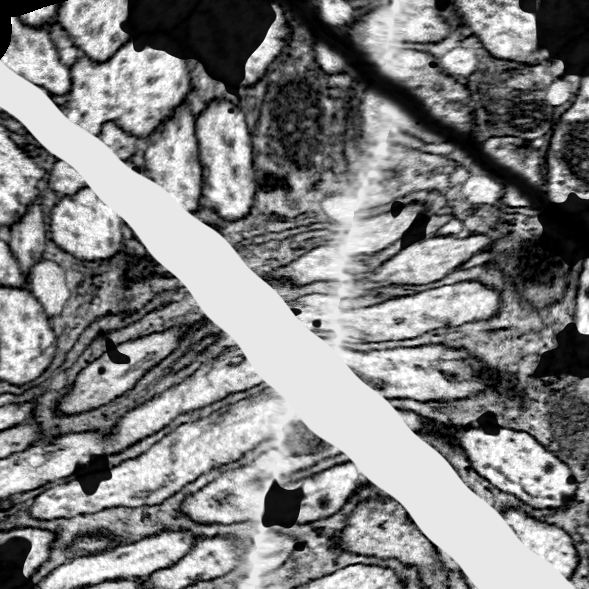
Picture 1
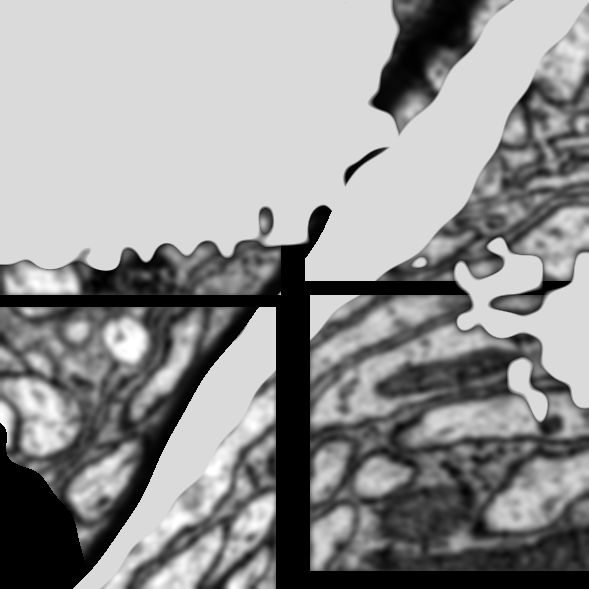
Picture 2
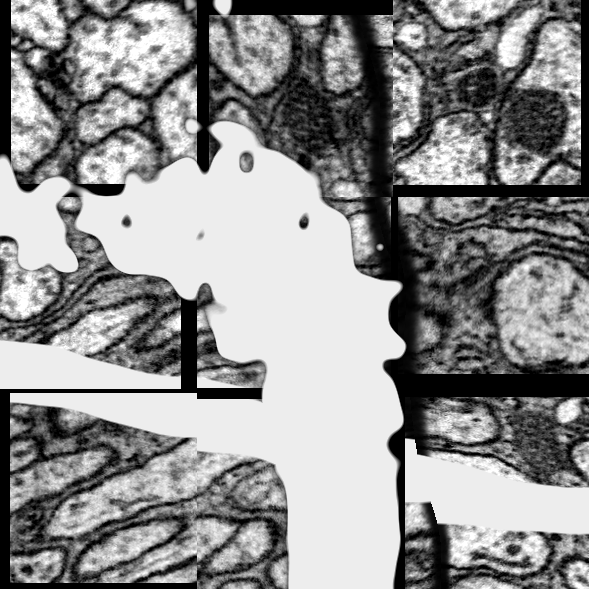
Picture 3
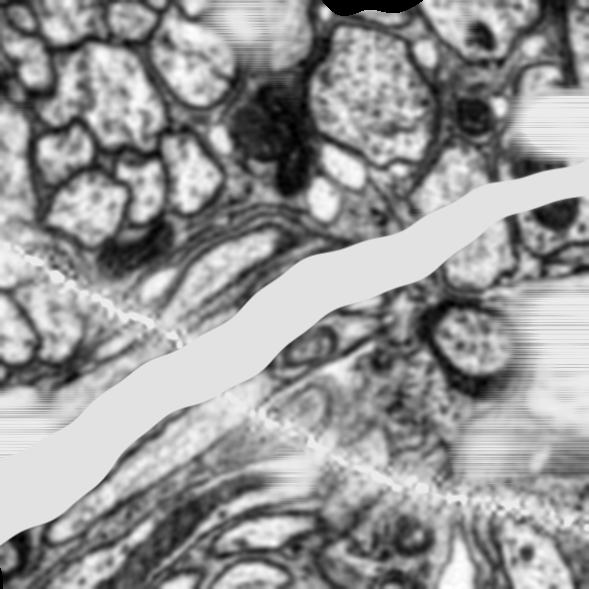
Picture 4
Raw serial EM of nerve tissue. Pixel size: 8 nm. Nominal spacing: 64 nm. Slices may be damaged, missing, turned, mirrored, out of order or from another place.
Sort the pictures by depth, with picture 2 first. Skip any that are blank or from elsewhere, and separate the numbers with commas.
2, 3, 1, 4

